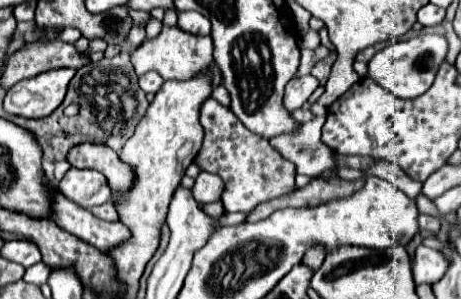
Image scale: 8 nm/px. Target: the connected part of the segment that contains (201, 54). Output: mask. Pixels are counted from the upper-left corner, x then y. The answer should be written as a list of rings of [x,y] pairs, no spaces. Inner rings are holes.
[[[163,26],[163,32],[155,40],[145,40],[137,50],[133,50],[131,62],[139,76],[149,70],[159,72],[163,76],[163,80],[189,80],[199,74],[209,74],[213,86],[221,84],[221,72],[213,60],[211,36],[195,36],[189,32],[183,32],[177,26],[173,26],[173,28]]]

